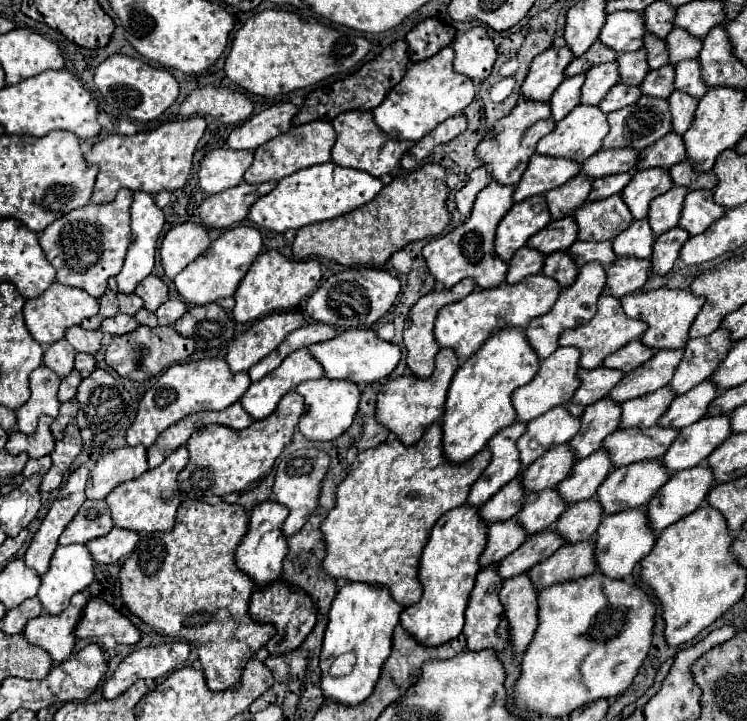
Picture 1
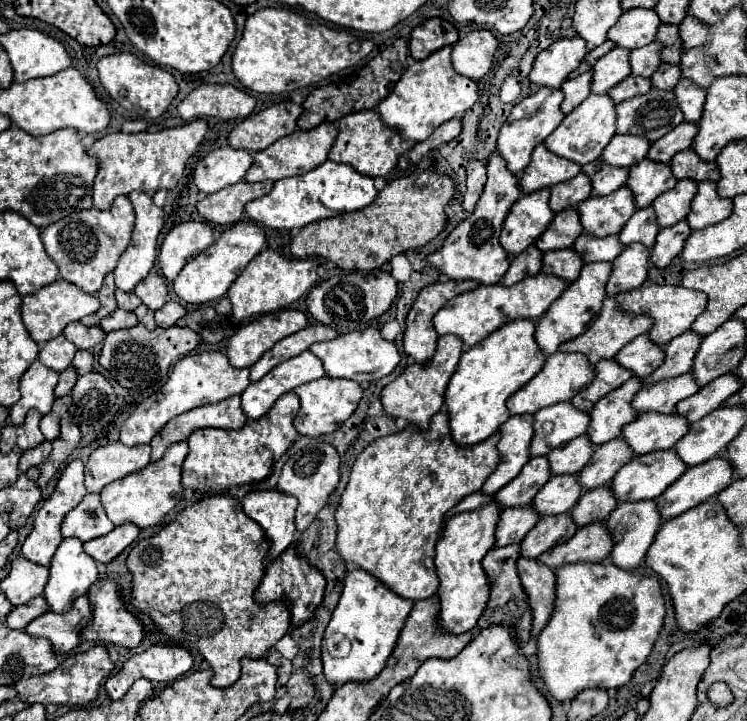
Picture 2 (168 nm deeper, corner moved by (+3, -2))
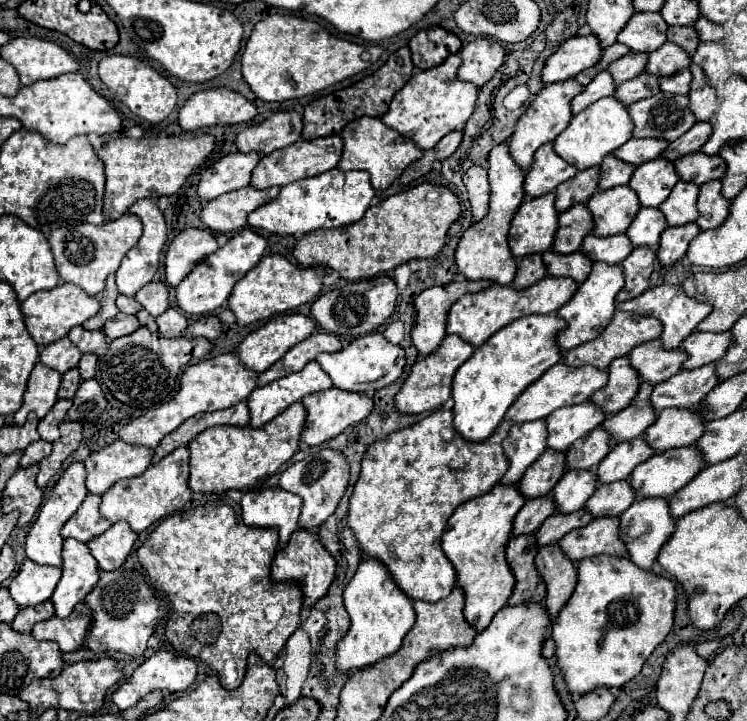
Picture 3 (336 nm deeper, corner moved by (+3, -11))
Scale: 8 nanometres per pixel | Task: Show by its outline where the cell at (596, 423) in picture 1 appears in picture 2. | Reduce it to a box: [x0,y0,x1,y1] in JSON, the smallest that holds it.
[587,377,641,447]

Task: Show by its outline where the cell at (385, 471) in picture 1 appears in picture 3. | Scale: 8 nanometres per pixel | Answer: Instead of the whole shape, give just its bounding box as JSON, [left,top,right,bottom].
[347,410,513,602]

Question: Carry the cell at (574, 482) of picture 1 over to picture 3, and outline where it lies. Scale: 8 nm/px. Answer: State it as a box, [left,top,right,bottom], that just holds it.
[597,436,655,484]

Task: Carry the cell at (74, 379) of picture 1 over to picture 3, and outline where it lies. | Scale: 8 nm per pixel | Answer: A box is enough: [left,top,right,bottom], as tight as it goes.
[57,368,81,398]

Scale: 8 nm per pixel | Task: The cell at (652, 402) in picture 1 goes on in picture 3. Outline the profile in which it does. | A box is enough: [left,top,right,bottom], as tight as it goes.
[651,364,719,408]

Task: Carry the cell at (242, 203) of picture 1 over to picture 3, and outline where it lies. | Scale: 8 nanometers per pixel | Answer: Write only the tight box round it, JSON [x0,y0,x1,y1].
[201,186,279,234]

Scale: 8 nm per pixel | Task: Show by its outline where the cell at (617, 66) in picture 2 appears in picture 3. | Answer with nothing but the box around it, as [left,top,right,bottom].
[609,52,649,84]

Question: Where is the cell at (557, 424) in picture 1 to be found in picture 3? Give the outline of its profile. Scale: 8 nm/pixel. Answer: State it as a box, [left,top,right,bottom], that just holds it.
[547,400,607,452]

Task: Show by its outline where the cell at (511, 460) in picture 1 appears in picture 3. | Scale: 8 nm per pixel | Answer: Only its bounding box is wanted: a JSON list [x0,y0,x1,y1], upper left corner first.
[503,420,547,484]

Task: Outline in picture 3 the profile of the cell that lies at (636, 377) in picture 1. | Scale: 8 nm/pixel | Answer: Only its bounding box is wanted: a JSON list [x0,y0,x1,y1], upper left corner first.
[681,332,731,368]

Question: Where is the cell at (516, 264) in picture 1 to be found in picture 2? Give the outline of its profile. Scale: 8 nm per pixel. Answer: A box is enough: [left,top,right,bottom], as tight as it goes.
[503,245,541,285]

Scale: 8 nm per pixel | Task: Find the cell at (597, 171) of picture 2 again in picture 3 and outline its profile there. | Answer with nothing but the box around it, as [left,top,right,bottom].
[599,154,635,190]

